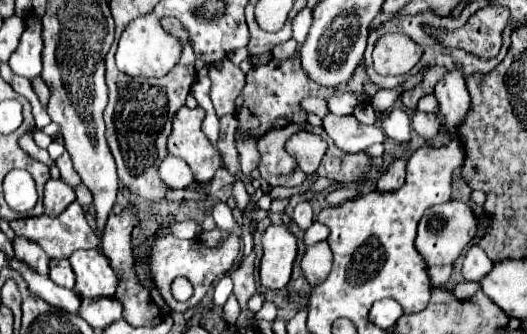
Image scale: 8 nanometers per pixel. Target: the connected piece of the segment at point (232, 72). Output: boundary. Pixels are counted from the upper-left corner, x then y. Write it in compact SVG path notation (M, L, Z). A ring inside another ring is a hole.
M225 58L223 62L211 64L209 78L211 78L211 100L217 116L235 114L235 100L245 86L245 72Z

